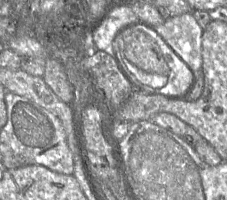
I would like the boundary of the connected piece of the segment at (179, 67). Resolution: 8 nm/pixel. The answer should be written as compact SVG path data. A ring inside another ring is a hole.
M139 25L131 30L140 30L150 36L159 46L169 66L168 81L162 88L155 89L155 94L166 97L185 97L192 90L192 84L194 84L193 72L187 64L152 27Z

